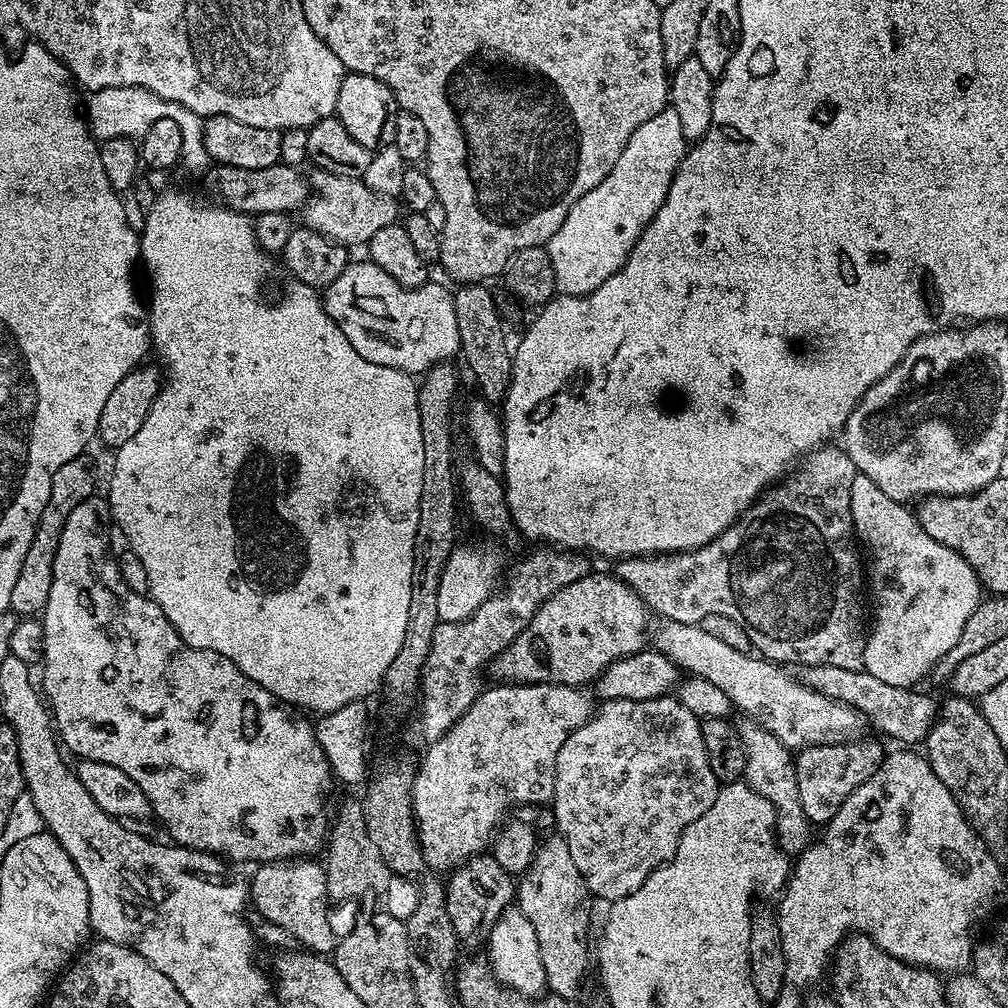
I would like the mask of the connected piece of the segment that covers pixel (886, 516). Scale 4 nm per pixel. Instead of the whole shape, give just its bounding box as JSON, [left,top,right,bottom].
[850,474,982,688]

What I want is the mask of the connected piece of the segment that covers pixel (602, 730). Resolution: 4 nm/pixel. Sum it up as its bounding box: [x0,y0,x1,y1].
[550,695,722,902]

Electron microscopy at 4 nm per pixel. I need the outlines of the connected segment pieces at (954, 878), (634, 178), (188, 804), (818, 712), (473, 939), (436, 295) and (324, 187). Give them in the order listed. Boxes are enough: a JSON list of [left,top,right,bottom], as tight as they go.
[[775,750,1004,989],[546,106,686,296],[42,494,334,862],[654,620,866,750],[444,854,517,948],[322,258,460,374],[302,170,397,246]]

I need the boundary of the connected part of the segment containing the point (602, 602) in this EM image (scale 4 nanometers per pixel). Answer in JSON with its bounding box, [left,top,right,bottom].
[490,572,650,686]

